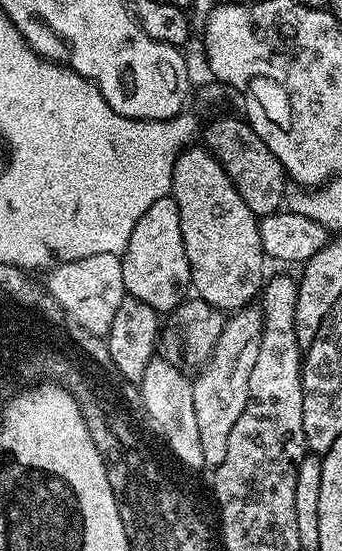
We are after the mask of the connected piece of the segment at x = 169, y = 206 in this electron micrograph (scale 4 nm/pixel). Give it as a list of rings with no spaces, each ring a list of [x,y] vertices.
[[[166,195],[149,205],[129,236],[129,245],[125,245],[121,258],[121,277],[125,277],[125,289],[130,298],[145,301],[145,305],[160,313],[174,311],[188,298],[192,290],[191,270],[189,257],[185,257],[179,206],[174,197]]]

